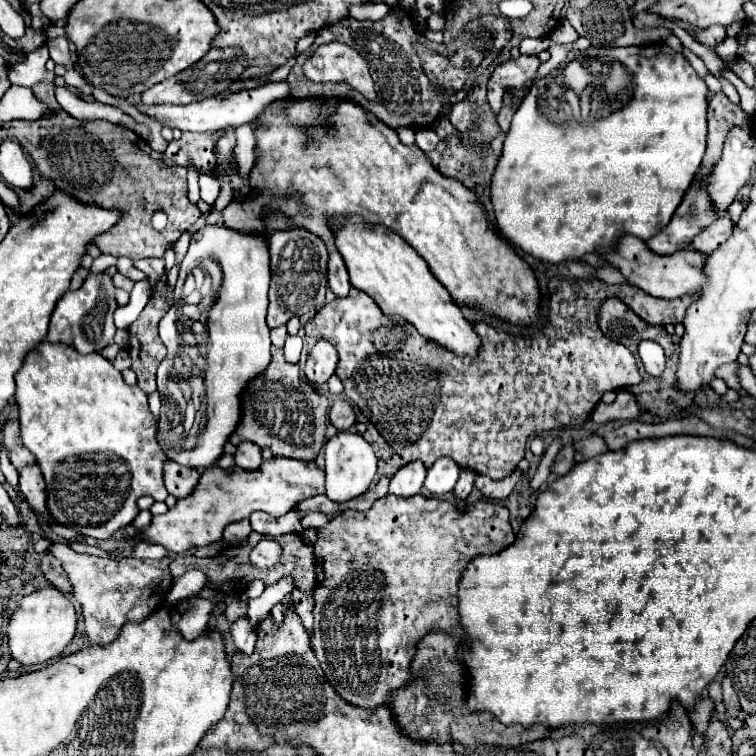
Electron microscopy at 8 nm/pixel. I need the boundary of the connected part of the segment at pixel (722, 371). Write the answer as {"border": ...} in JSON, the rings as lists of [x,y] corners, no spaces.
{"border":[[[733,362],[733,364],[723,364],[723,366],[719,366],[719,368],[715,370],[715,376],[721,378],[721,380],[725,380],[725,382],[727,382],[727,388],[739,390],[741,386],[739,386],[739,378],[737,378],[735,370],[737,370],[737,362]]]}

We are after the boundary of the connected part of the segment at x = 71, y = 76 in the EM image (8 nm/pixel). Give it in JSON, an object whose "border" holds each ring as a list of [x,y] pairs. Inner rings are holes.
{"border":[[[69,70],[69,72],[65,74],[65,82],[67,82],[68,85],[81,89],[85,94],[91,95],[92,93],[91,86],[85,83],[83,78],[77,72],[73,72],[73,70]]]}

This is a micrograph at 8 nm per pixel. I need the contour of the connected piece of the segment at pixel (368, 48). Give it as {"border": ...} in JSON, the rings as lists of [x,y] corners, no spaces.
{"border":[[[401,6],[389,8],[389,14],[377,22],[373,20],[359,22],[355,18],[345,18],[339,24],[327,26],[319,30],[313,48],[319,44],[329,44],[329,42],[343,42],[365,58],[375,82],[377,98],[363,100],[357,104],[369,112],[375,112],[377,118],[389,124],[391,128],[397,128],[401,124],[411,128],[429,128],[441,116],[441,110],[447,102],[435,94],[429,78],[425,76],[421,68],[421,60],[411,46],[413,42],[425,42],[425,38],[419,32],[415,32],[411,14],[403,10]]]}

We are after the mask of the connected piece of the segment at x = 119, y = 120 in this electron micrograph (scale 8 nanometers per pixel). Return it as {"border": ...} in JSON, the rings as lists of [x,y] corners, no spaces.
{"border":[[[57,88],[57,102],[61,104],[61,108],[67,114],[71,114],[79,122],[105,120],[105,122],[119,124],[119,126],[125,126],[129,130],[135,130],[135,120],[131,116],[127,116],[121,108],[107,106],[107,104],[99,104],[99,102],[85,102],[85,100],[77,98],[67,88]]]}

